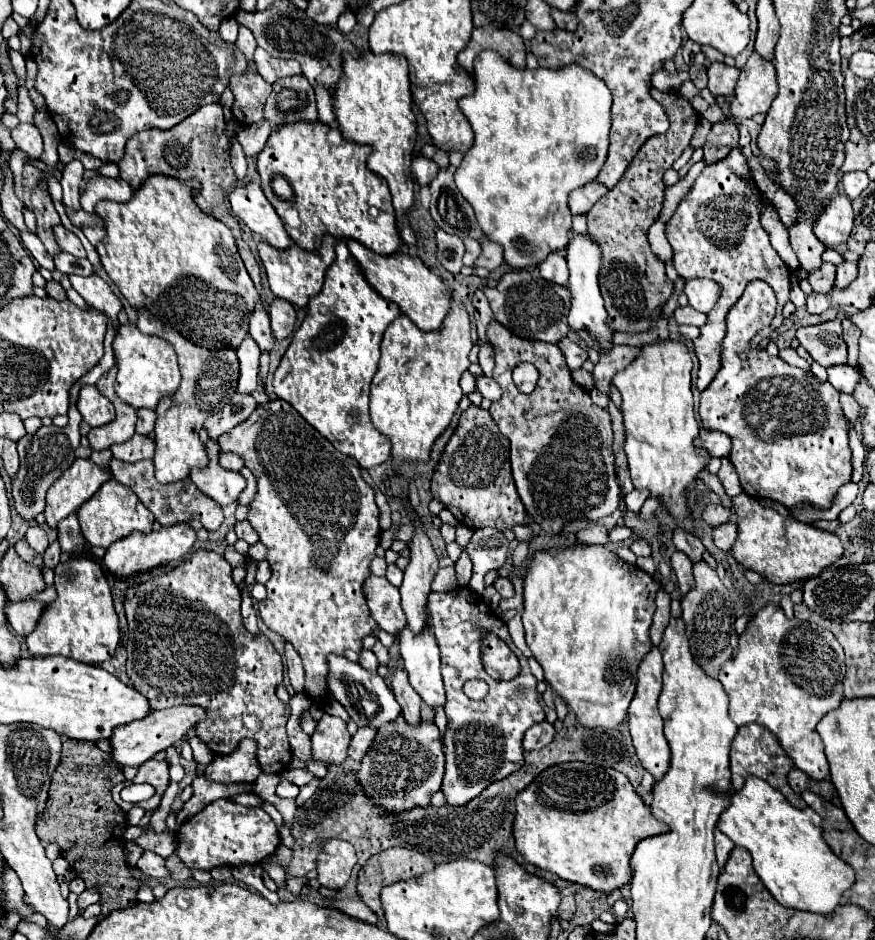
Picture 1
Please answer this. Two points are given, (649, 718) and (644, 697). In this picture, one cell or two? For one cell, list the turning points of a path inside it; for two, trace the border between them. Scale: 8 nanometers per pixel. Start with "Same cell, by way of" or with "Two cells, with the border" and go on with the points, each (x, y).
Same cell, by way of (646, 708)

